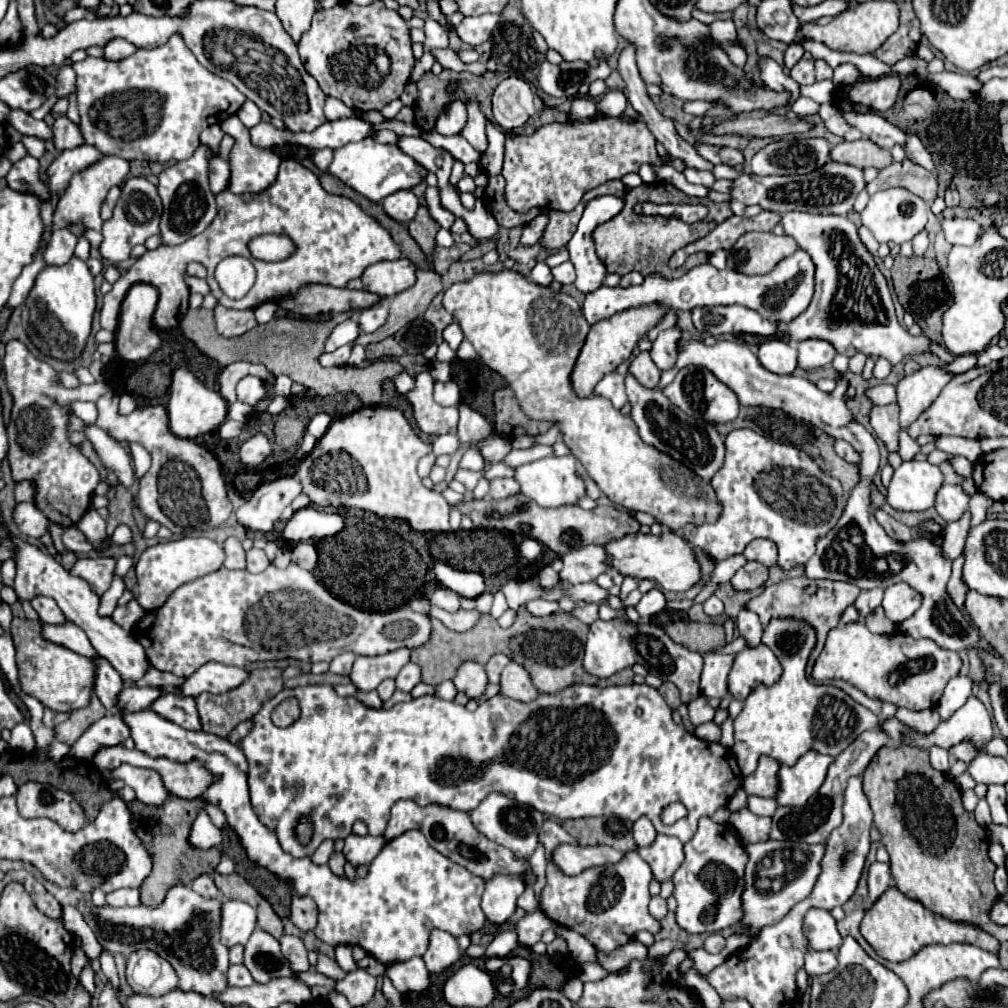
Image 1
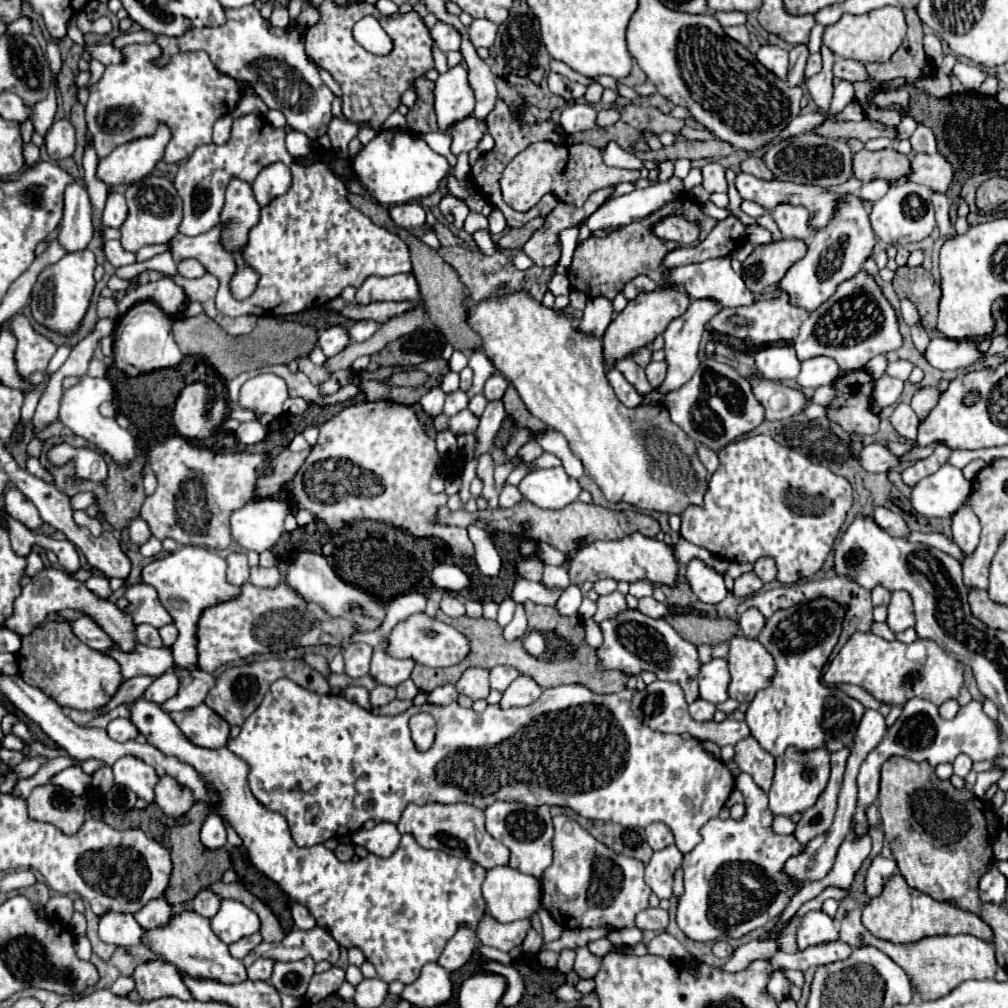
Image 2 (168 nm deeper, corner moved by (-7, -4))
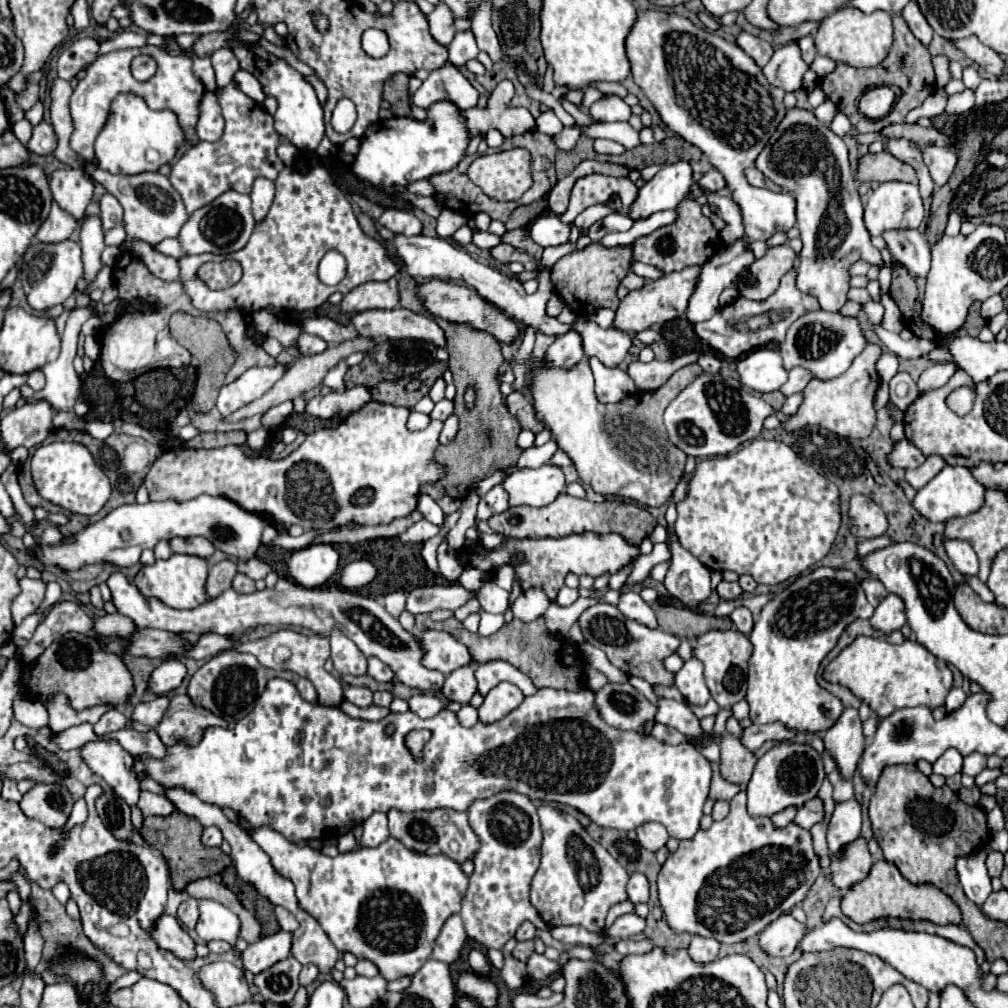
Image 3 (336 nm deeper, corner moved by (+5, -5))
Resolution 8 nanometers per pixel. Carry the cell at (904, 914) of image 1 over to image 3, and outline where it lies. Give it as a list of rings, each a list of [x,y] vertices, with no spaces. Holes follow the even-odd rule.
[[[876,860],[870,868],[870,874],[850,886],[848,892],[842,896],[842,912],[858,924],[866,924],[876,918],[892,916],[892,918],[910,918],[910,920],[930,920],[934,924],[960,924],[960,910],[934,884],[912,884],[908,882],[900,870],[886,860]]]

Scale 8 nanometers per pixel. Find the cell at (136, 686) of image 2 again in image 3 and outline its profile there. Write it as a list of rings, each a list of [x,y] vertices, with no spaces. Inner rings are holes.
[[[54,694],[46,700],[46,710],[48,710],[48,728],[58,734],[64,732],[70,726],[78,726],[84,722],[96,724],[100,720],[100,716],[112,708],[112,706],[94,706],[94,708],[86,708],[86,710],[74,710],[68,702],[68,698],[64,694]]]

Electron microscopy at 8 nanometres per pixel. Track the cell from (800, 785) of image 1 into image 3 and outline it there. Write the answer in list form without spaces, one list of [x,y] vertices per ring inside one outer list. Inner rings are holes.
[[[780,742],[756,762],[752,778],[746,786],[748,814],[754,818],[774,816],[776,812],[780,812],[788,806],[802,806],[806,800],[810,800],[818,794],[824,776],[826,774],[824,774],[822,758],[812,746]]]

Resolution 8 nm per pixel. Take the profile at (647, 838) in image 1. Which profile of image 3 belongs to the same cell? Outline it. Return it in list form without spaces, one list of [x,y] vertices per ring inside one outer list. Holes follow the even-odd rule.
[[[646,822],[646,824],[638,826],[636,832],[638,832],[638,842],[650,852],[656,852],[662,846],[666,846],[666,842],[670,838],[666,828],[662,824],[656,824],[656,822]]]

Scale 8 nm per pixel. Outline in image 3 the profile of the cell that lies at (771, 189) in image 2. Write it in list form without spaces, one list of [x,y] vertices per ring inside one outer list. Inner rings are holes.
[[[710,170],[698,180],[698,184],[706,190],[720,190],[720,188],[724,188],[724,178],[718,170]]]

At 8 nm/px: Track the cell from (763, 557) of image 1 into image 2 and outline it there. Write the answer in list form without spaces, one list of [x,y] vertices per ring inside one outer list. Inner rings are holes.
[[[760,557],[760,561],[754,563],[754,573],[764,581],[770,583],[776,579],[776,561],[772,557]]]

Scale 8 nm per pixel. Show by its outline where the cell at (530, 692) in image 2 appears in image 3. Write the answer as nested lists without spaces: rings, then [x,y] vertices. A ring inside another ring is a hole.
[[[500,682],[484,698],[482,706],[478,708],[478,716],[484,724],[498,722],[506,714],[510,714],[522,700],[524,700],[524,694],[516,686],[512,686],[510,682]]]

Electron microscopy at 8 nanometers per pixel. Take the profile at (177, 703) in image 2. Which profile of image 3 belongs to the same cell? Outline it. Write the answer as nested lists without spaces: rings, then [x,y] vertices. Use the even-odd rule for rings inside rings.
[[[164,696],[148,700],[148,702],[140,702],[132,710],[132,720],[140,722],[140,724],[148,724],[148,726],[158,726],[160,718],[168,710],[168,702],[170,700],[164,698]]]

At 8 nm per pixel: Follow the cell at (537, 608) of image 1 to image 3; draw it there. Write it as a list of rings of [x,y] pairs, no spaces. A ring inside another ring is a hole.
[[[562,586],[562,590],[558,592],[558,598],[556,598],[556,602],[560,606],[570,606],[576,600],[578,600],[578,588],[568,588],[568,586]]]

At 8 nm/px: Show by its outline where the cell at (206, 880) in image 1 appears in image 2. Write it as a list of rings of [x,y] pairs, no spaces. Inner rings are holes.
[[[204,889],[190,901],[190,909],[194,909],[196,913],[212,919],[218,913],[220,903],[222,903],[222,899],[216,897],[216,893],[212,893],[210,889]]]

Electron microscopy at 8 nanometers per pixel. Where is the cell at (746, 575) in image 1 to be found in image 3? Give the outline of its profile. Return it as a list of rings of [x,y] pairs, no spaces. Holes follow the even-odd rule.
[[[722,580],[722,582],[718,584],[716,592],[718,592],[718,596],[720,596],[722,600],[734,600],[734,598],[742,596],[742,588],[740,588],[738,582],[724,582],[724,580]]]

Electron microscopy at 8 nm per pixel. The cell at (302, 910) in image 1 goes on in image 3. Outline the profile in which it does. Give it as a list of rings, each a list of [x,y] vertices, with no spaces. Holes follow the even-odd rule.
[[[276,906],[276,910],[274,910],[274,914],[276,914],[276,918],[278,918],[278,924],[280,924],[280,928],[284,930],[284,932],[294,932],[296,930],[296,926],[298,926],[298,922],[296,922],[296,918],[286,910],[286,908],[282,908],[282,906]]]

